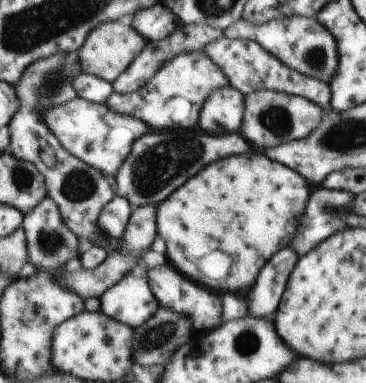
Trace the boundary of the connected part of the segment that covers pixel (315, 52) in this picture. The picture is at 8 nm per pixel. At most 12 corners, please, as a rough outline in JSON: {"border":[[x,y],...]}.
{"border":[[313,17],[255,25],[223,36],[258,43],[283,65],[331,85],[335,37]]}

